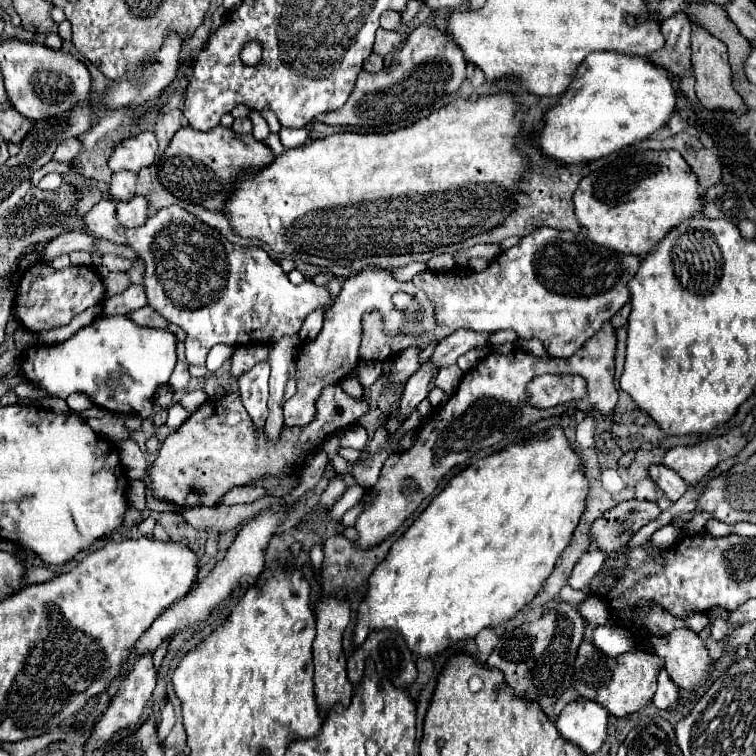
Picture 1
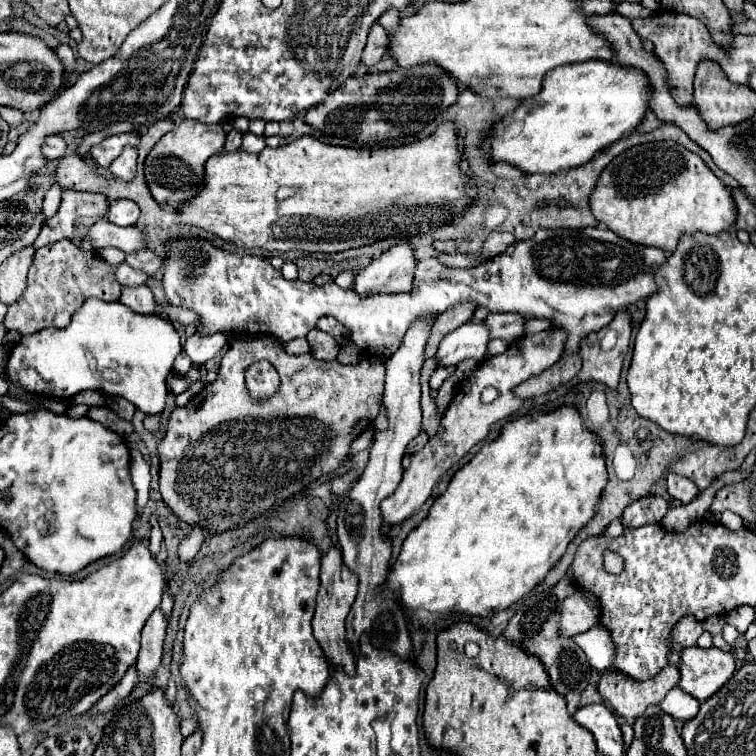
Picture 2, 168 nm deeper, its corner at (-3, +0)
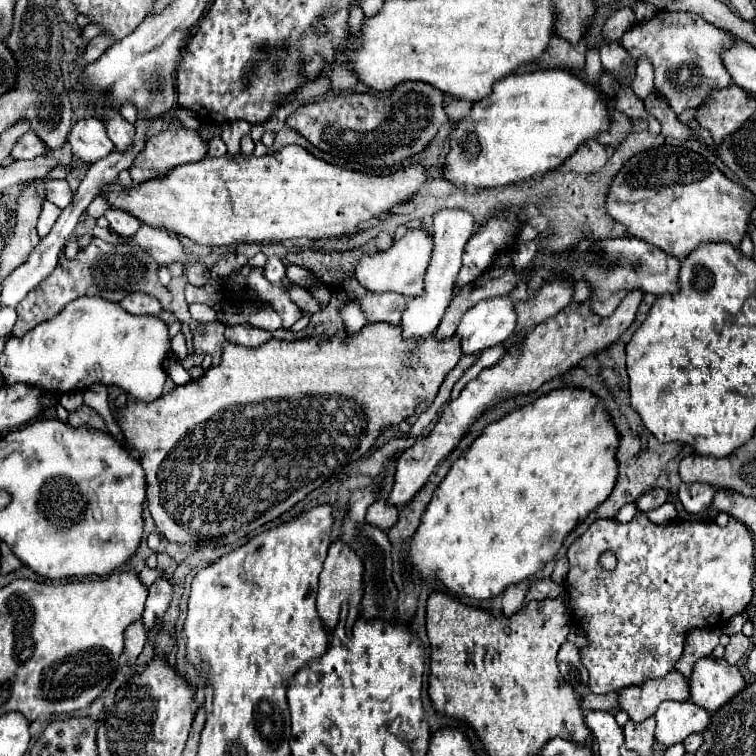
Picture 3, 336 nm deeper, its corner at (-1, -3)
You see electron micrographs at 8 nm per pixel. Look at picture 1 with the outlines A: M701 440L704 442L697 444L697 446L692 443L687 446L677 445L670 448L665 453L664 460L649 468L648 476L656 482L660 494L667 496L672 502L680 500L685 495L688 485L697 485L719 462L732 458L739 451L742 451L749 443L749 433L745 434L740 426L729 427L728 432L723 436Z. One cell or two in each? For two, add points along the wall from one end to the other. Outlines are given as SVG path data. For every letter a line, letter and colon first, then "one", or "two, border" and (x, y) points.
A: two, border (661, 462), (673, 469), (688, 484)

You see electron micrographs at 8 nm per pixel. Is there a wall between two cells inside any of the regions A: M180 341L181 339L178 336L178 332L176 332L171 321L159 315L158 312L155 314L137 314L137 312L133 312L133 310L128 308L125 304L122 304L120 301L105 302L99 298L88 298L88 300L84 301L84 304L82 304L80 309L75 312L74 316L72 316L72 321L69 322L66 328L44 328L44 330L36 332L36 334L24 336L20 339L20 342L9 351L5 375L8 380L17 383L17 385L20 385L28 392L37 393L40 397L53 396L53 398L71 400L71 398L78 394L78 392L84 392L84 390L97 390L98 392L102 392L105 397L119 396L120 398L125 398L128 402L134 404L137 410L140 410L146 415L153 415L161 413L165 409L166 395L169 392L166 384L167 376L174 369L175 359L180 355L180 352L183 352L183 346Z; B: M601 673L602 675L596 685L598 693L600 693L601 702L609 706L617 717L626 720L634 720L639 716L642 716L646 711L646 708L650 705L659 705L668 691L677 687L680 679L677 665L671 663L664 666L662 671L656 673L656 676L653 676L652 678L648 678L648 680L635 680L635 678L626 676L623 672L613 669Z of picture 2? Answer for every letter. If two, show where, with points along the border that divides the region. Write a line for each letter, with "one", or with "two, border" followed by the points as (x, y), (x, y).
A: one
B: one

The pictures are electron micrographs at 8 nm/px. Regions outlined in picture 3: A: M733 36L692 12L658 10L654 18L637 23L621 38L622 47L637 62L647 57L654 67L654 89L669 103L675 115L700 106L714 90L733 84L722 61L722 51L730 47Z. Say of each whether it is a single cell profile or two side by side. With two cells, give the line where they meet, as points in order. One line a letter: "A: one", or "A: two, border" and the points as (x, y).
A: one

